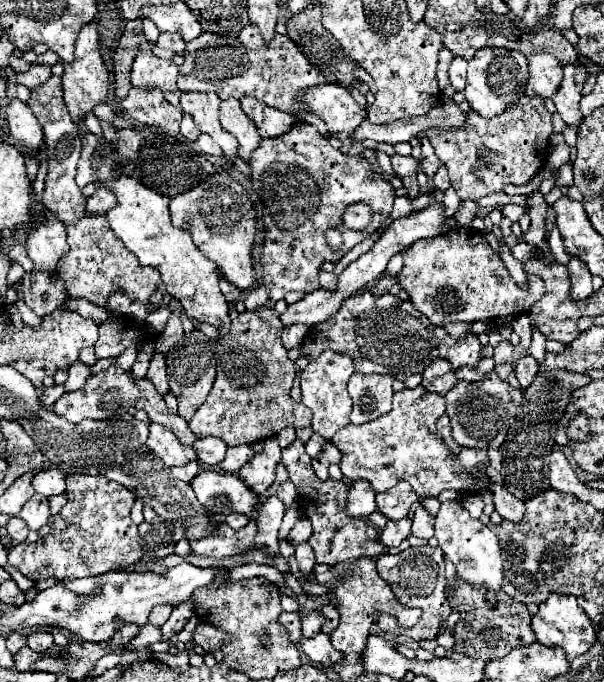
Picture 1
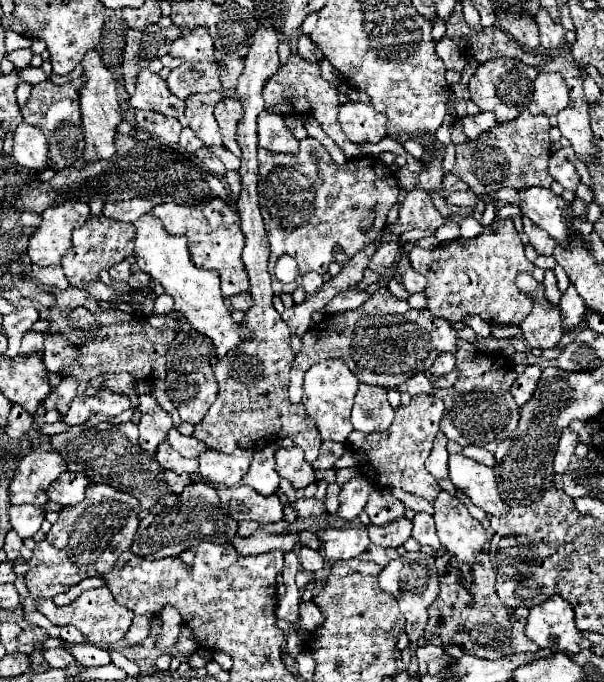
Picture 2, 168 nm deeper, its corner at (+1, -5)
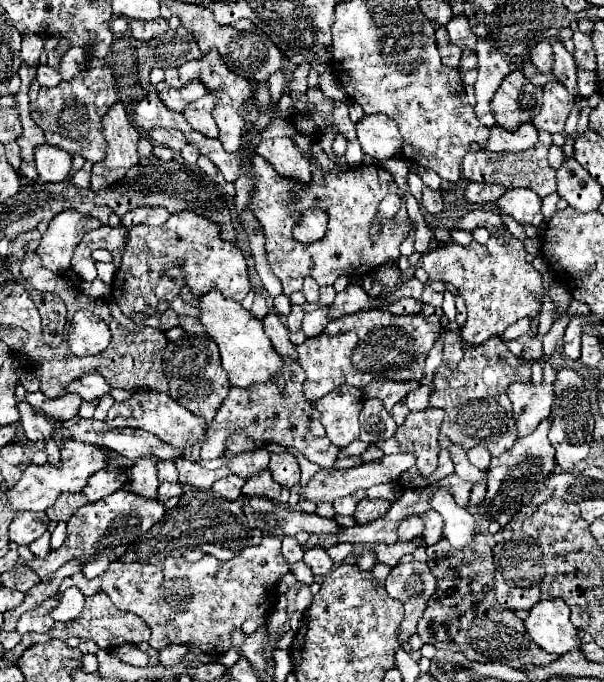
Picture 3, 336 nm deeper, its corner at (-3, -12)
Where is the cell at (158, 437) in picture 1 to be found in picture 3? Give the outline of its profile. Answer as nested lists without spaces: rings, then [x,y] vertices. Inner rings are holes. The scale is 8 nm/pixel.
[[[177,458],[175,464],[179,470],[179,484],[189,484],[193,488],[211,488],[215,480],[229,476],[229,470],[225,470],[225,468],[207,470],[191,460],[185,460],[185,458]]]

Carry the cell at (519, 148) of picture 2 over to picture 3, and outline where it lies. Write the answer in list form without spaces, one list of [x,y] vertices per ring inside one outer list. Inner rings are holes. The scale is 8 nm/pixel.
[[[539,132],[539,142],[531,152],[489,152],[489,150],[479,150],[479,152],[469,152],[463,158],[463,176],[471,182],[487,182],[487,184],[503,184],[507,188],[531,188],[535,194],[541,198],[557,192],[555,184],[555,170],[547,164],[547,150],[551,146],[551,134],[549,132]]]

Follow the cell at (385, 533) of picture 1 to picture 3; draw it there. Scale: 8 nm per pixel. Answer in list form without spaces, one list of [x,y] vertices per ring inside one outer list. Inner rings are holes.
[[[411,514],[409,518],[405,518],[401,524],[399,524],[399,530],[397,530],[397,534],[399,534],[399,540],[401,542],[409,542],[409,540],[413,540],[415,536],[419,536],[421,532],[423,532],[423,520],[421,520],[421,516],[417,516],[417,514]]]

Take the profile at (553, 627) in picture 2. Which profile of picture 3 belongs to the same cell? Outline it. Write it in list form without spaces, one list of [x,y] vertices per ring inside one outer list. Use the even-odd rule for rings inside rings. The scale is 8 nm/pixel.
[[[543,600],[529,610],[525,628],[531,640],[545,652],[565,654],[569,650],[581,648],[577,630],[573,628],[569,616],[571,608],[563,600]]]

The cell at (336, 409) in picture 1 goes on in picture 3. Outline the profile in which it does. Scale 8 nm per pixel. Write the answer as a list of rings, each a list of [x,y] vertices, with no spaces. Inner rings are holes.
[[[339,386],[321,400],[315,402],[321,412],[321,422],[327,430],[327,438],[345,448],[359,438],[359,412],[363,408],[363,394],[353,386]]]

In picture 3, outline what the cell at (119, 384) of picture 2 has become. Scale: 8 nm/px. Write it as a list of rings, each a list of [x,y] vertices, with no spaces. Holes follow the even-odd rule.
[[[85,372],[81,378],[77,378],[75,382],[65,386],[65,392],[73,392],[77,396],[81,396],[83,400],[91,402],[97,400],[101,396],[105,396],[109,392],[109,384],[103,380],[103,376],[99,372]]]

